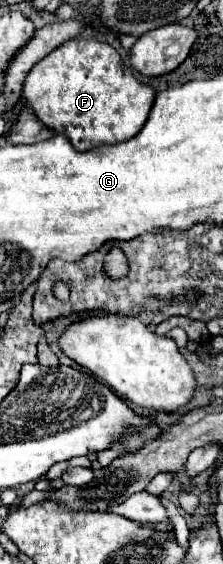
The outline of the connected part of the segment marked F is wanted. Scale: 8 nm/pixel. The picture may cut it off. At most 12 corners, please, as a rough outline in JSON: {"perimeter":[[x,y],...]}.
{"perimeter":[[75,38],[23,84],[75,150],[133,138],[155,90]]}

